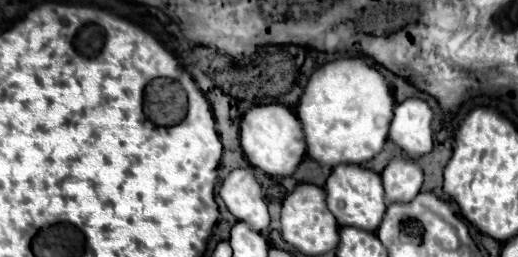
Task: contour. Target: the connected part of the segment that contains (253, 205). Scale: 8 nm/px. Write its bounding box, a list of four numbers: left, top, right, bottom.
[219,170,269,232]

